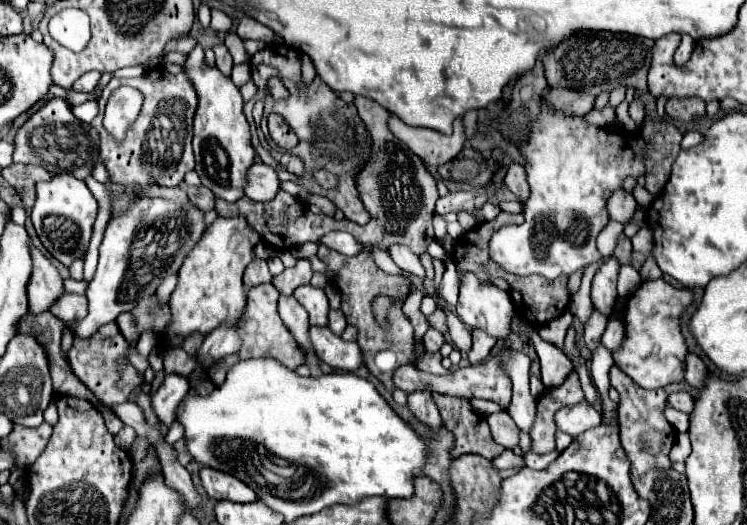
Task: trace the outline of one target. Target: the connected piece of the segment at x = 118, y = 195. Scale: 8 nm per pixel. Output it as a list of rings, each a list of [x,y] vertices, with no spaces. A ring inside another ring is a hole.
[[[152,69],[136,79],[112,79],[98,99],[100,113],[92,121],[92,127],[100,131],[102,143],[100,143],[100,161],[106,165],[112,185],[110,193],[114,197],[114,213],[122,213],[130,207],[140,195],[136,191],[142,183],[158,183],[164,187],[178,187],[180,181],[188,171],[194,169],[194,153],[192,153],[192,119],[198,107],[196,89],[192,87],[192,81],[188,79],[186,71],[180,71],[178,75],[172,75],[164,69]],[[120,85],[130,85],[138,89],[144,95],[144,105],[134,121],[134,125],[128,129],[128,141],[116,143],[108,131],[104,131],[102,117],[104,117],[104,105],[114,89]]]

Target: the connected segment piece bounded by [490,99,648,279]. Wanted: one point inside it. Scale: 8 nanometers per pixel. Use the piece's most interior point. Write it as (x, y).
(572, 167)

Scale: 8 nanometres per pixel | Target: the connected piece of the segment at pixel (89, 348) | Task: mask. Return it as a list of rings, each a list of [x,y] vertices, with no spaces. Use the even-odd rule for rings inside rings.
[[[116,321],[108,323],[106,327],[100,327],[100,331],[96,331],[96,335],[92,335],[92,339],[74,339],[70,351],[68,351],[68,361],[72,365],[72,371],[76,373],[76,377],[108,407],[126,403],[130,399],[130,395],[136,395],[136,403],[144,409],[144,415],[148,419],[150,425],[158,427],[158,417],[150,407],[150,395],[146,395],[142,391],[142,383],[144,377],[126,361],[126,351],[128,351],[130,343],[124,339],[124,335],[120,333]]]

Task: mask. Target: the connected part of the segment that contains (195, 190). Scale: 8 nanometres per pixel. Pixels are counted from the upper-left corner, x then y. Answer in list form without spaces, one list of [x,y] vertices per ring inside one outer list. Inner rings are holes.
[[[204,185],[198,187],[188,187],[188,199],[200,207],[202,211],[212,211],[214,209],[214,195],[212,191],[208,191]]]

